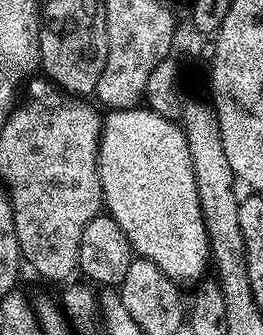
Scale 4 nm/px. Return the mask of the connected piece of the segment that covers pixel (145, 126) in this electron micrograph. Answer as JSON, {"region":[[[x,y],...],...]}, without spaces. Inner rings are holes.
{"region":[[[143,106],[128,111],[108,111],[100,129],[100,148],[96,151],[96,171],[100,175],[100,193],[107,214],[126,233],[133,252],[141,259],[154,261],[162,273],[177,281],[196,281],[210,267],[208,234],[198,205],[198,189],[194,185],[194,169],[184,132],[173,120]]]}

